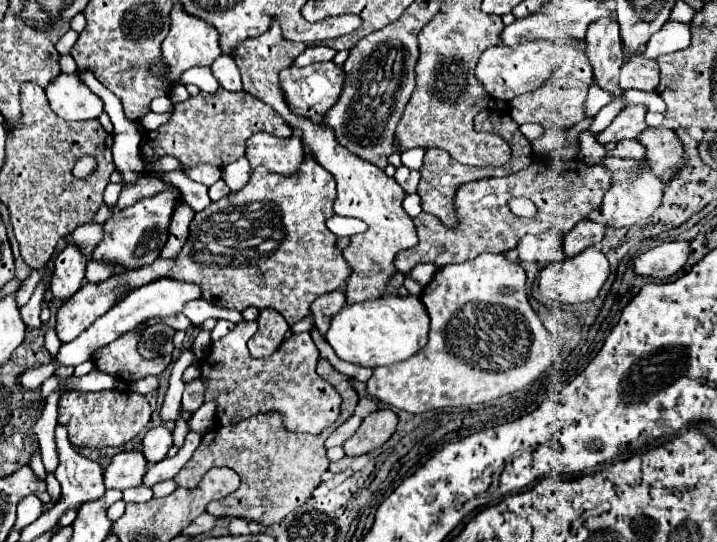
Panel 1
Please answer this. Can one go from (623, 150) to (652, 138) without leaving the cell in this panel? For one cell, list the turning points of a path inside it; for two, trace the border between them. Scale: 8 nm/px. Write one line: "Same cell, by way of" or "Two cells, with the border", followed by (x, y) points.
Two cells, with the border (637, 138), (637, 140), (641, 141), (646, 146), (647, 149), (646, 156), (643, 158), (643, 160)

